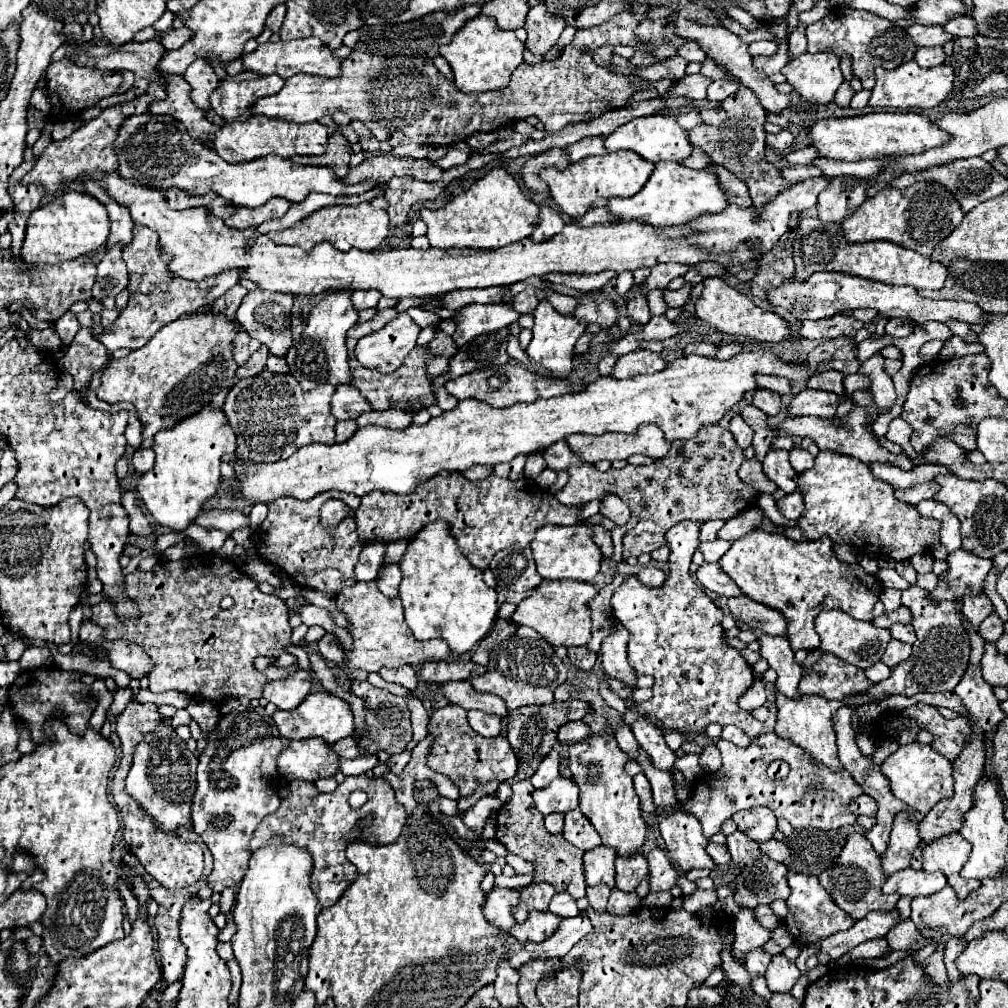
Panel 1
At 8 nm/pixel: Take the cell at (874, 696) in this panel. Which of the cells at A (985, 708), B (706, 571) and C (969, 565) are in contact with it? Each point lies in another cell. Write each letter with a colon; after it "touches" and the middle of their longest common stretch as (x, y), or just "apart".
A: touches (968, 655)
B: apart
C: touches (940, 599)

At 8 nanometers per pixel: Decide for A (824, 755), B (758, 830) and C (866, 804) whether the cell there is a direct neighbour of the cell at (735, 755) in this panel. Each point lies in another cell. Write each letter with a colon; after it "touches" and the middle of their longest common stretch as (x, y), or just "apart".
A: touches (807, 753)
B: touches (756, 805)
C: touches (849, 802)

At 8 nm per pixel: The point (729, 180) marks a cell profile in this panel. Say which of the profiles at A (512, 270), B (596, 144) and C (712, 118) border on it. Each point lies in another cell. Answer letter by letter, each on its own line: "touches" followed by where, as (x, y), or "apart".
A: touches (739, 206)
B: apart
C: apart

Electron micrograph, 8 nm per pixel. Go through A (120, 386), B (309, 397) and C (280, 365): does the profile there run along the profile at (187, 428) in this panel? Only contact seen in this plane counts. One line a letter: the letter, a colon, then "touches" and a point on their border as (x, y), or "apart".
A: touches (181, 420)
B: touches (231, 427)
C: apart

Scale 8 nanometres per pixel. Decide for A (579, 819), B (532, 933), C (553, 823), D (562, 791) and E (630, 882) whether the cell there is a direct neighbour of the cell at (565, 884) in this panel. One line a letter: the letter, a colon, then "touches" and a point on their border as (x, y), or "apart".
A: touches (572, 843)
B: apart
C: touches (546, 827)
D: touches (535, 804)
E: apart

